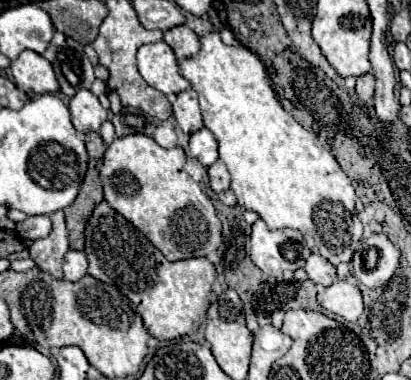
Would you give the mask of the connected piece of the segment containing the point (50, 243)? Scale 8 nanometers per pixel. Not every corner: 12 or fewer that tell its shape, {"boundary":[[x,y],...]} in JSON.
{"boundary":[[64,211],[50,215],[52,231],[30,245],[36,267],[62,279],[68,247]]}

